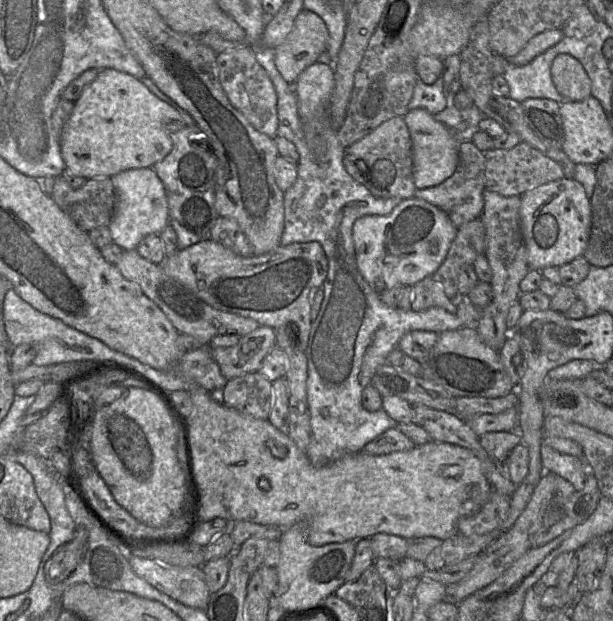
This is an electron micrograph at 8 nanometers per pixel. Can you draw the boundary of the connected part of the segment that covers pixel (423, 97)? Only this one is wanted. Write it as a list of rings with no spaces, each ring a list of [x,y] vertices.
[[[442,75],[432,84],[416,79],[408,109],[422,108],[430,114],[435,114],[449,104],[450,99],[445,93]]]

